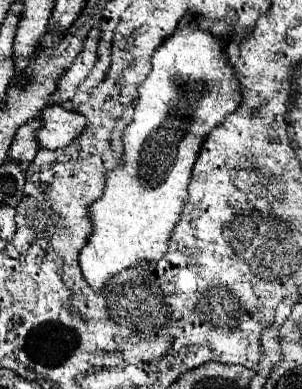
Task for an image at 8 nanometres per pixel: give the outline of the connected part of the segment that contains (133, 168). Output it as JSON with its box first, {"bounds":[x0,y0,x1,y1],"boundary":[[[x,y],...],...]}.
{"bounds":[78,21,240,291],"boundary":[[[184,21],[184,23],[174,31],[174,35],[168,37],[168,39],[156,49],[156,53],[154,53],[154,57],[152,57],[152,71],[150,71],[150,75],[142,81],[142,85],[138,87],[138,93],[140,93],[140,97],[138,97],[136,107],[134,107],[134,119],[132,119],[132,123],[128,123],[128,127],[126,127],[124,133],[122,133],[122,143],[124,143],[122,165],[116,167],[116,169],[112,169],[112,171],[106,171],[106,175],[104,175],[106,185],[104,185],[102,197],[96,199],[92,205],[88,205],[88,219],[90,219],[90,223],[92,223],[92,233],[88,235],[86,245],[84,245],[84,247],[80,249],[80,253],[78,253],[78,265],[80,265],[80,269],[82,269],[82,277],[86,279],[86,283],[90,283],[90,287],[92,287],[94,291],[102,291],[102,289],[106,287],[106,281],[112,279],[112,275],[116,275],[116,273],[124,271],[124,269],[146,267],[146,265],[150,265],[150,263],[156,263],[156,261],[166,253],[166,249],[168,249],[168,239],[170,239],[170,235],[172,235],[172,227],[176,225],[178,215],[182,213],[184,201],[186,201],[186,197],[188,197],[186,187],[188,187],[188,183],[190,183],[192,167],[194,167],[194,163],[196,163],[196,159],[198,159],[200,145],[202,145],[202,141],[206,139],[206,135],[210,133],[210,129],[214,129],[216,125],[220,125],[220,123],[224,121],[224,115],[232,113],[232,111],[238,107],[238,103],[240,103],[238,81],[236,81],[234,69],[232,69],[232,65],[230,65],[230,61],[228,61],[226,47],[224,47],[222,41],[216,39],[214,35],[196,29],[196,27],[192,25],[192,21]]]}

